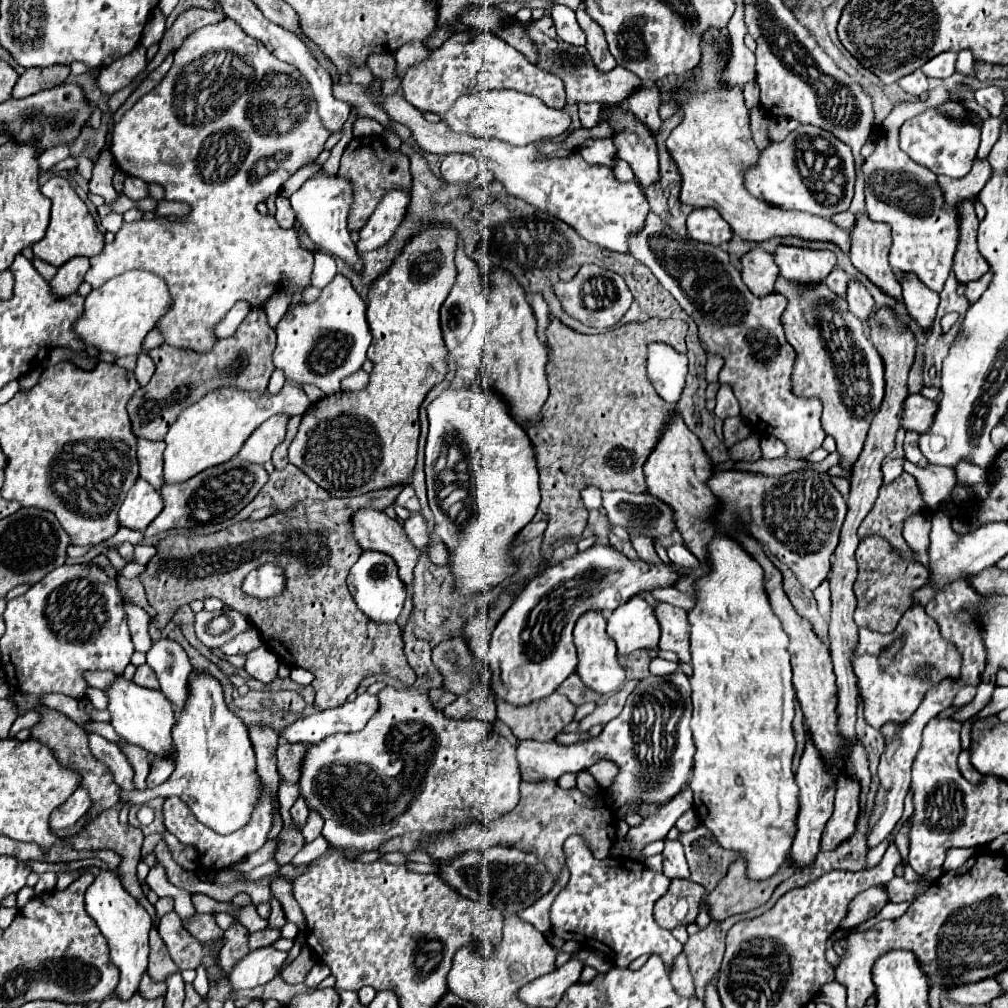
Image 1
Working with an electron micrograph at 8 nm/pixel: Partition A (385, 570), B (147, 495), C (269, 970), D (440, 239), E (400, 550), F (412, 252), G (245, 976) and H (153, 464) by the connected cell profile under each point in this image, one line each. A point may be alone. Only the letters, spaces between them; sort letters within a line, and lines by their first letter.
A
B
C G
D F
E
H

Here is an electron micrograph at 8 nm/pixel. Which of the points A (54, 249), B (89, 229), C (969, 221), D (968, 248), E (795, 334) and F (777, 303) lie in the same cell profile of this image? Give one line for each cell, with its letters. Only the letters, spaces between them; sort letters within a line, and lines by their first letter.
A B
C D
E
F

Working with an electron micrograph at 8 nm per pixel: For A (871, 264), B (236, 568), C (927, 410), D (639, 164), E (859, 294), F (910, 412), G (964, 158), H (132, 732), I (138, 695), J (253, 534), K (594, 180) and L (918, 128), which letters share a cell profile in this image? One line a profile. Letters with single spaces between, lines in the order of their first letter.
A
B J
C F
D
E
G L
H I
K

